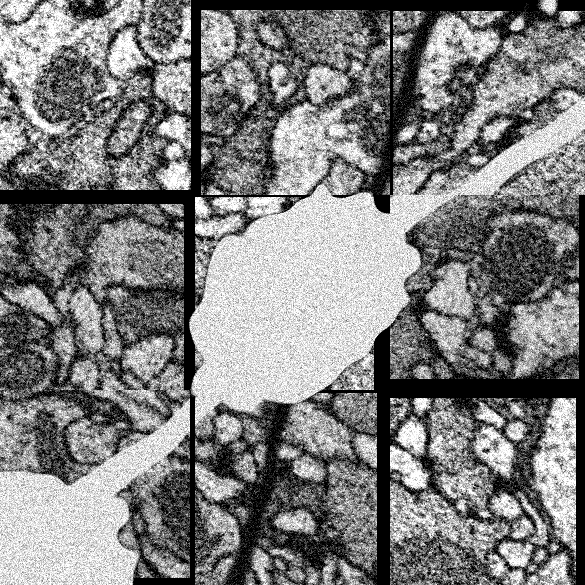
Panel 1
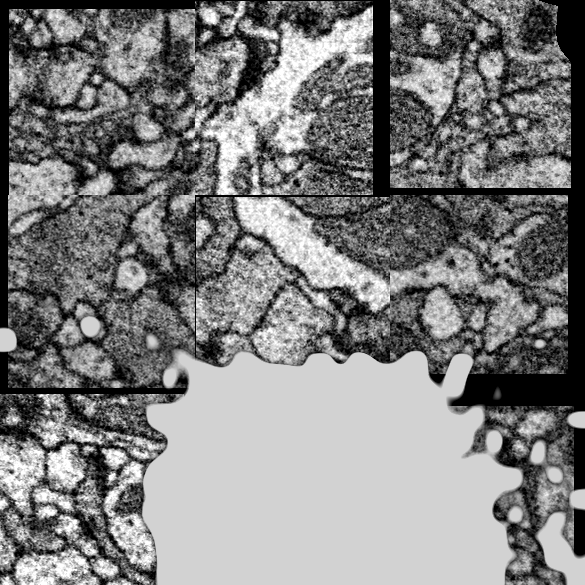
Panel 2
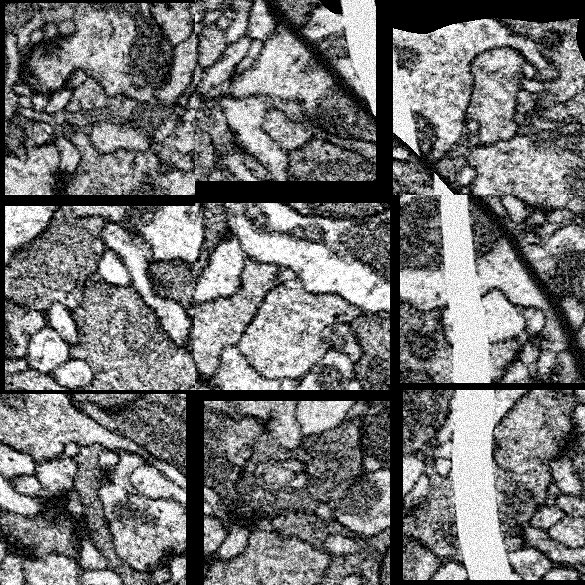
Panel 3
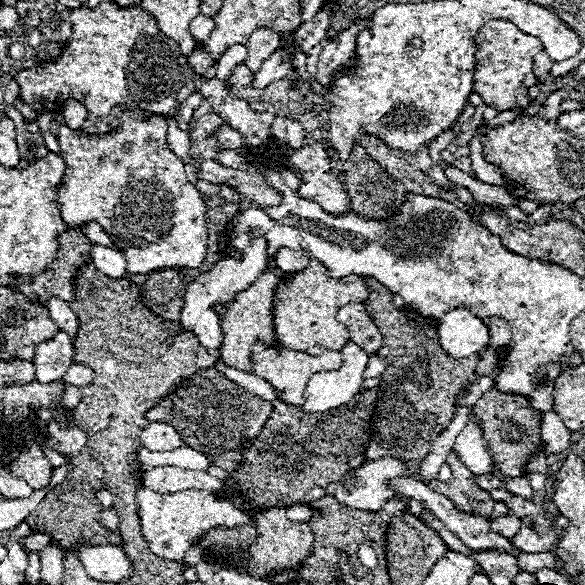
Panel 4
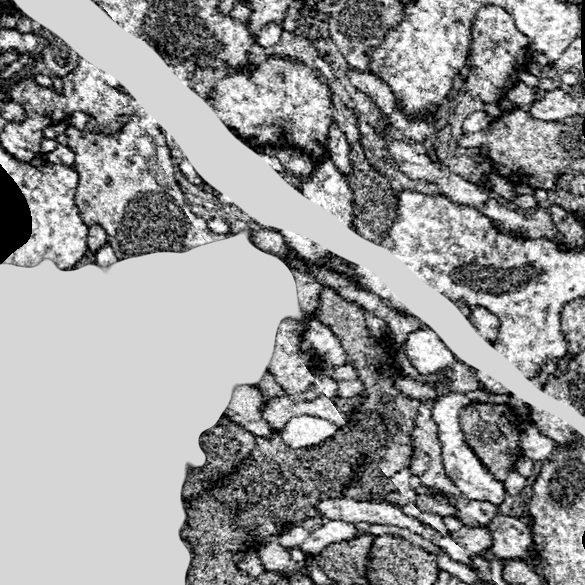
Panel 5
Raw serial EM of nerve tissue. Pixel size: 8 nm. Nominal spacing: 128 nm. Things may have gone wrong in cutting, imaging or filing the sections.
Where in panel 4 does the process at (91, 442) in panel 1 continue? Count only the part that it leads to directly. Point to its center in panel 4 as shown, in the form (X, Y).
(7, 515)

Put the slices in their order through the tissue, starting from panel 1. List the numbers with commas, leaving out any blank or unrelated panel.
1, 2, 3, 4, 5

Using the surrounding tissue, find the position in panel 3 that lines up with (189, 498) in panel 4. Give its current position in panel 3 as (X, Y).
(157, 513)

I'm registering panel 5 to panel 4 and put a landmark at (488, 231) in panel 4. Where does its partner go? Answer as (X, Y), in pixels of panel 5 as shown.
(482, 216)

